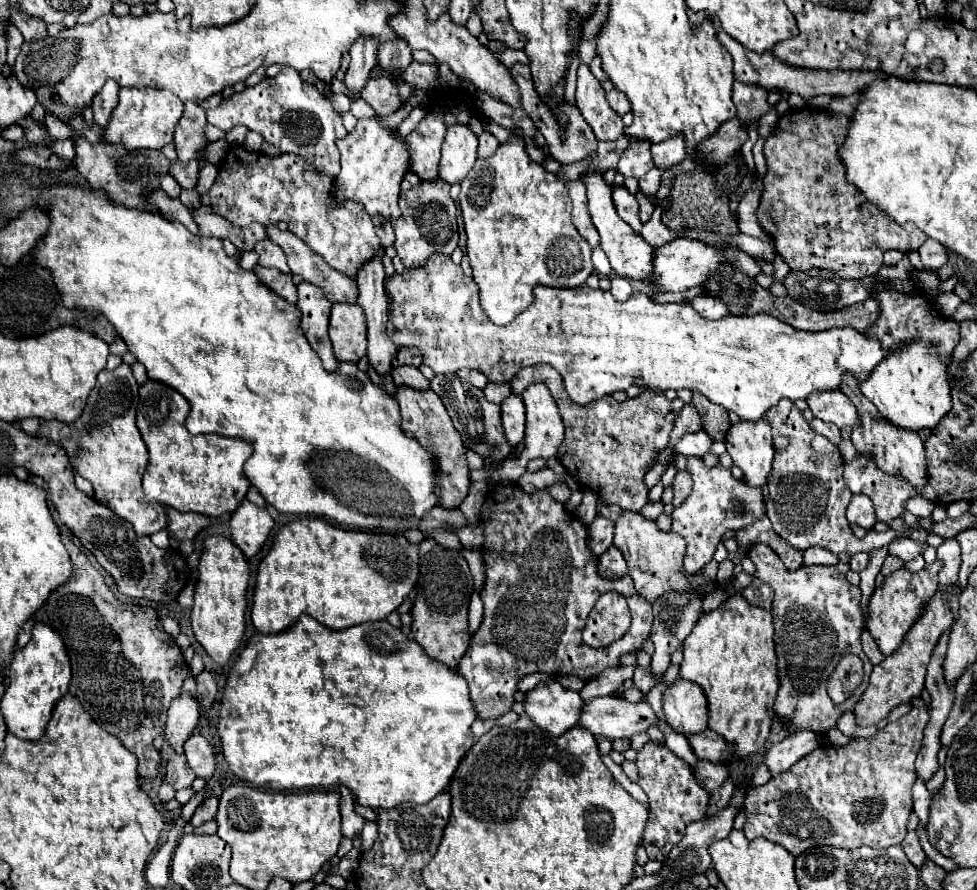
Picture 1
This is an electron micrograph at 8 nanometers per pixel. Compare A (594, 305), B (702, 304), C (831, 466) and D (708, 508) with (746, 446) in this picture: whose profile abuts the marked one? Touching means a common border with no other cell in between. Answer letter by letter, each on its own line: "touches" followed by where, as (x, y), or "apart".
A: touches (752, 422)
B: apart
C: touches (772, 446)
D: touches (750, 485)

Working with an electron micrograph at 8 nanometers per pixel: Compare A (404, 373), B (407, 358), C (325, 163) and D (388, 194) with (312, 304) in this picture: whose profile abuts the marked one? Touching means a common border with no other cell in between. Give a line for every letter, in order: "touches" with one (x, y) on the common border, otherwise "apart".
A: apart
B: apart
C: apart
D: apart

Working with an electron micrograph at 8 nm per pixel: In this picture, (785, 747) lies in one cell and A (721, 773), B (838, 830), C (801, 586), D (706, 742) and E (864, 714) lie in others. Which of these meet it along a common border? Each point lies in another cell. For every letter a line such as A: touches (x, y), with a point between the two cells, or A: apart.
A: apart
B: touches (799, 759)
C: touches (807, 729)
D: apart
E: apart

